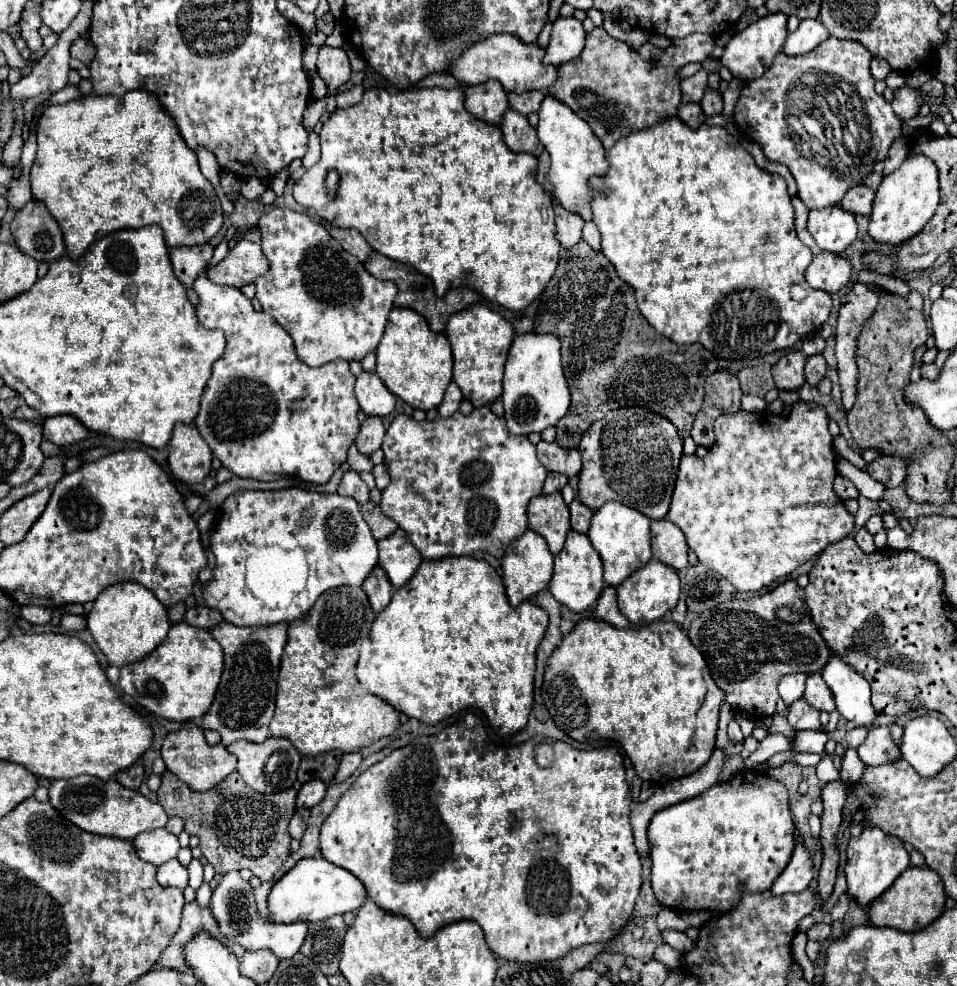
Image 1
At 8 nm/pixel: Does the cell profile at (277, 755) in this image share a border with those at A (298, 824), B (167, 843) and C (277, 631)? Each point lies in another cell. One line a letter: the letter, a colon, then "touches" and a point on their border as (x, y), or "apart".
A: apart
B: apart
C: touches (249, 740)

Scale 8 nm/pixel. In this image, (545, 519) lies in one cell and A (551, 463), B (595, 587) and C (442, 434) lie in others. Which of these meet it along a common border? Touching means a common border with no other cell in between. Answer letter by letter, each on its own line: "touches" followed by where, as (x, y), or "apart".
A: apart
B: touches (564, 542)
C: touches (527, 509)

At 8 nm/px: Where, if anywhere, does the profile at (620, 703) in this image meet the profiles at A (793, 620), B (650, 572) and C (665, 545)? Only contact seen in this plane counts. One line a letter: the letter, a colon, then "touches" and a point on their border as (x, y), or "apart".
A: touches (706, 664)
B: touches (650, 622)
C: apart

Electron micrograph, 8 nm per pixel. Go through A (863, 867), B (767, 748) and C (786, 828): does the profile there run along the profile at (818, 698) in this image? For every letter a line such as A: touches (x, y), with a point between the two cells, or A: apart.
A: apart
B: apart
C: apart

